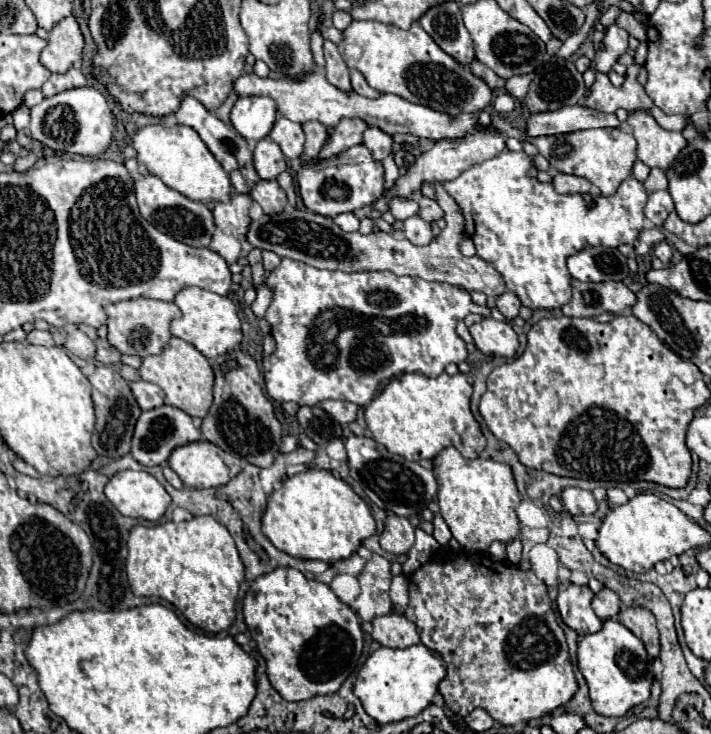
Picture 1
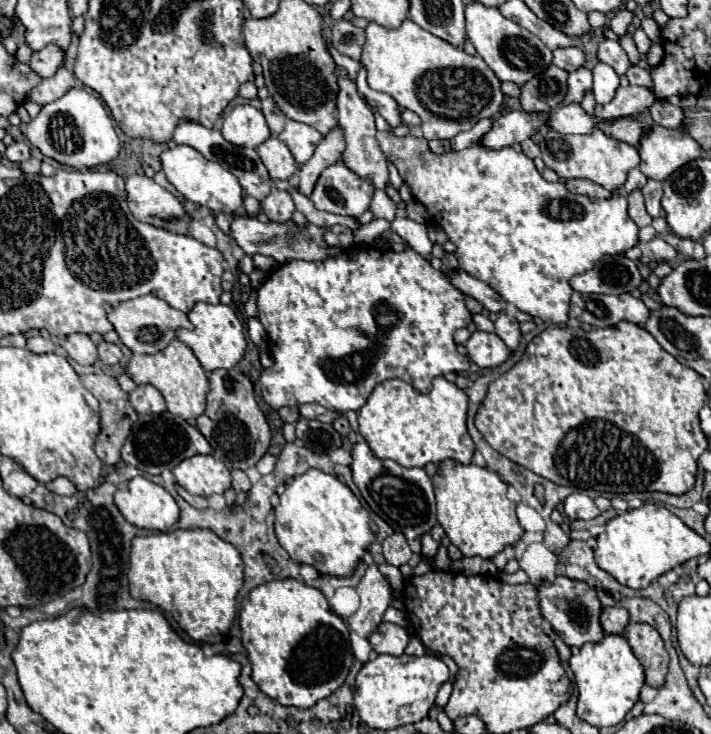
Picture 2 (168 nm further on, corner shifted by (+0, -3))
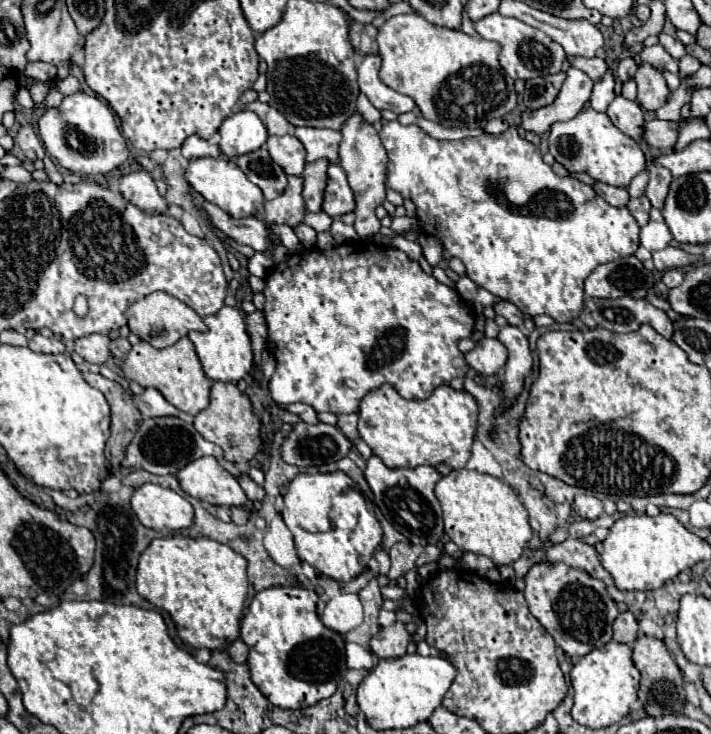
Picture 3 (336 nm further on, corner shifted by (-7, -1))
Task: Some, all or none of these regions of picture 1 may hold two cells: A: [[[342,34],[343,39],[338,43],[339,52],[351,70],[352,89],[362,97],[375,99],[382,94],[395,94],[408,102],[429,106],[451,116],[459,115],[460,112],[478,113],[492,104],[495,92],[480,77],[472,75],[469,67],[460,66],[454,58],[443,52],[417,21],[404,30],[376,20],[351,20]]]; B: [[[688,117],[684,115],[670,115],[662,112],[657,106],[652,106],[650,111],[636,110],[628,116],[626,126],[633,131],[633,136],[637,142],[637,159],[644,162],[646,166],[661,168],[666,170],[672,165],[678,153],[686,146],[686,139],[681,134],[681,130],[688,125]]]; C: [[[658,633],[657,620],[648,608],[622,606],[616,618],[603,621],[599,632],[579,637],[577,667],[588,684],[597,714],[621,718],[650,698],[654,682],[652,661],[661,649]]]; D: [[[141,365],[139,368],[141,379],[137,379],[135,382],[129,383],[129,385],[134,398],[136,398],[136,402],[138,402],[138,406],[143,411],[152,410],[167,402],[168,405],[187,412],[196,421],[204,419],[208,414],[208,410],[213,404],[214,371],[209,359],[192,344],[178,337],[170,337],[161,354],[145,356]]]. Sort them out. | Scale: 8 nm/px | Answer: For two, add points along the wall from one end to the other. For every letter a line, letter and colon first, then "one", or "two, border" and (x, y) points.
A: two, border (351, 70), (356, 69), (380, 95)
B: two, border (649, 111), (648, 113), (660, 126), (680, 132)
C: two, border (616, 617), (641, 641), (647, 653), (653, 658)
D: two, border (140, 379), (146, 379), (155, 383), (163, 391), (166, 401)

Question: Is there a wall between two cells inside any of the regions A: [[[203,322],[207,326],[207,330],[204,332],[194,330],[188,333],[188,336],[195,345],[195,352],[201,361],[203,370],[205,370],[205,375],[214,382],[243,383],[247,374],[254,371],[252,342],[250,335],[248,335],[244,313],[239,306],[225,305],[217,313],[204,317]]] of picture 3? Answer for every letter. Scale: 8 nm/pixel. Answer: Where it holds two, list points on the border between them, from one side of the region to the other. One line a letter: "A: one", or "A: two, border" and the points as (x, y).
A: one

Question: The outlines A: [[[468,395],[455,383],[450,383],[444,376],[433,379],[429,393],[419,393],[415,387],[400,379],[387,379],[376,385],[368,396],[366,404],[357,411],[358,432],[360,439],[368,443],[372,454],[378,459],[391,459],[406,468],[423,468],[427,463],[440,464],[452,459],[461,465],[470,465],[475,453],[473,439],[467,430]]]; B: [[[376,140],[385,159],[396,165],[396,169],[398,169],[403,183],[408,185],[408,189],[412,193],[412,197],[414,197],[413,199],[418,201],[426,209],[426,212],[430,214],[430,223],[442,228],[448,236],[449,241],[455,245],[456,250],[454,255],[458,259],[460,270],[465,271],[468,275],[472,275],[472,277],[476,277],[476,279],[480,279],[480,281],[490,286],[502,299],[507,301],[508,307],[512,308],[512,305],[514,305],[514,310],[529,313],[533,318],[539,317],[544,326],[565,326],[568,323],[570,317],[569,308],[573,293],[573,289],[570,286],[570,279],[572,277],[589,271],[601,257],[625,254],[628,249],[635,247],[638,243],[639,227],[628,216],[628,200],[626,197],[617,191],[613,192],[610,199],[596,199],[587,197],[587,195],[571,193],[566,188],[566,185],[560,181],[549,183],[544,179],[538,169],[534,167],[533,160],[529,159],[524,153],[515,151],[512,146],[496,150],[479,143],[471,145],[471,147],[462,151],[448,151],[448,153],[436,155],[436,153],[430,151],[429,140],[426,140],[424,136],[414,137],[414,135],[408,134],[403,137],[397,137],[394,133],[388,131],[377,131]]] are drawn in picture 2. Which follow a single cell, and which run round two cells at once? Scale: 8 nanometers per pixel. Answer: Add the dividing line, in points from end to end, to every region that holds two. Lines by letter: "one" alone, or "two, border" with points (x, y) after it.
A: one
B: one

